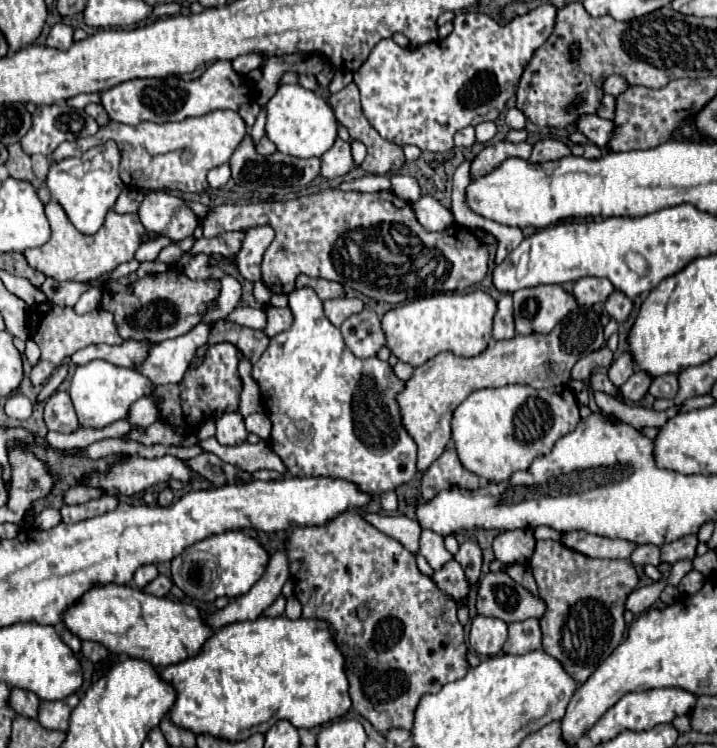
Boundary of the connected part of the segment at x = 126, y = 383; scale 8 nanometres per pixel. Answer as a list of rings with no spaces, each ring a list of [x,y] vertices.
[[[92,360],[92,362],[76,368],[68,394],[72,398],[80,426],[104,428],[116,420],[126,418],[128,408],[144,394],[150,394],[150,386],[152,386],[152,382],[146,376],[138,374],[134,368],[122,368],[122,366],[114,366],[110,362]]]

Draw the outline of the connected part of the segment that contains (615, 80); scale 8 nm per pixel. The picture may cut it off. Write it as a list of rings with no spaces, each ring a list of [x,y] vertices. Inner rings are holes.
[[[608,76],[606,82],[604,82],[604,92],[606,94],[612,94],[612,96],[618,96],[622,94],[624,90],[628,90],[628,82],[622,78],[622,76]]]

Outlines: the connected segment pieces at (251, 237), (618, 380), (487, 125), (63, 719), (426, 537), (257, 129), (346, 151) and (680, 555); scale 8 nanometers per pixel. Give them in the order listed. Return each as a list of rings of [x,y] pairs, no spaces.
[[[268,224],[254,226],[246,232],[246,240],[242,244],[242,250],[236,254],[236,266],[246,280],[250,280],[250,282],[260,280],[262,254],[270,246],[272,240],[274,240],[274,230]]]
[[[626,350],[612,362],[612,366],[608,370],[608,378],[616,386],[622,386],[622,382],[626,382],[626,378],[632,374],[632,370],[636,370],[636,362],[632,360],[632,354]]]
[[[480,122],[476,126],[476,140],[482,142],[482,144],[488,142],[488,140],[492,140],[494,134],[496,134],[496,124],[494,122]]]
[[[70,694],[64,700],[54,700],[54,702],[42,702],[38,722],[48,728],[48,730],[66,730],[68,728],[68,718],[74,706],[78,704],[78,696]]]
[[[422,530],[420,554],[428,560],[432,570],[440,570],[448,560],[452,560],[452,554],[444,548],[444,538],[432,530]]]
[[[262,106],[262,112],[260,112],[256,124],[254,124],[252,130],[250,130],[250,136],[252,136],[252,142],[254,142],[254,144],[258,144],[258,140],[264,136],[264,122],[266,122],[266,114],[264,114],[264,106]]]
[[[336,138],[334,146],[320,156],[320,162],[322,162],[322,176],[324,178],[344,176],[346,172],[350,172],[354,168],[352,154],[350,154],[350,142]]]
[[[690,534],[686,538],[680,538],[678,542],[670,542],[670,544],[662,546],[660,548],[662,550],[660,558],[664,562],[670,562],[670,564],[674,564],[678,560],[684,560],[684,558],[692,560],[696,556],[696,544],[698,544],[698,538],[694,534]]]

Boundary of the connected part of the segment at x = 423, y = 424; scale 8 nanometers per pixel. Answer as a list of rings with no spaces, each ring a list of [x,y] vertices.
[[[578,308],[568,314],[550,334],[528,334],[512,340],[492,340],[488,348],[472,358],[460,358],[452,352],[442,352],[422,366],[416,366],[396,396],[400,406],[402,426],[418,446],[418,470],[426,468],[444,452],[450,440],[450,418],[460,402],[482,388],[498,388],[506,384],[528,384],[532,388],[552,388],[570,380],[570,370],[580,356],[598,350],[604,344],[602,324],[592,308]]]

